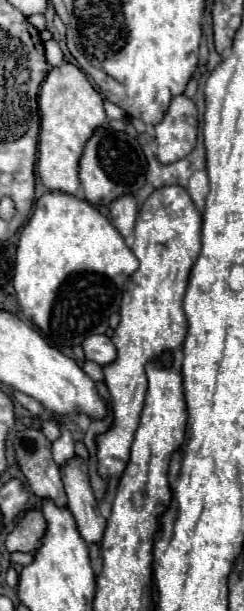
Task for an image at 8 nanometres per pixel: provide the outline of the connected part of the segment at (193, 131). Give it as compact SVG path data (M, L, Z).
M178 95L172 99L164 119L156 125L156 157L162 165L176 163L192 153L198 137L198 113L196 105Z

